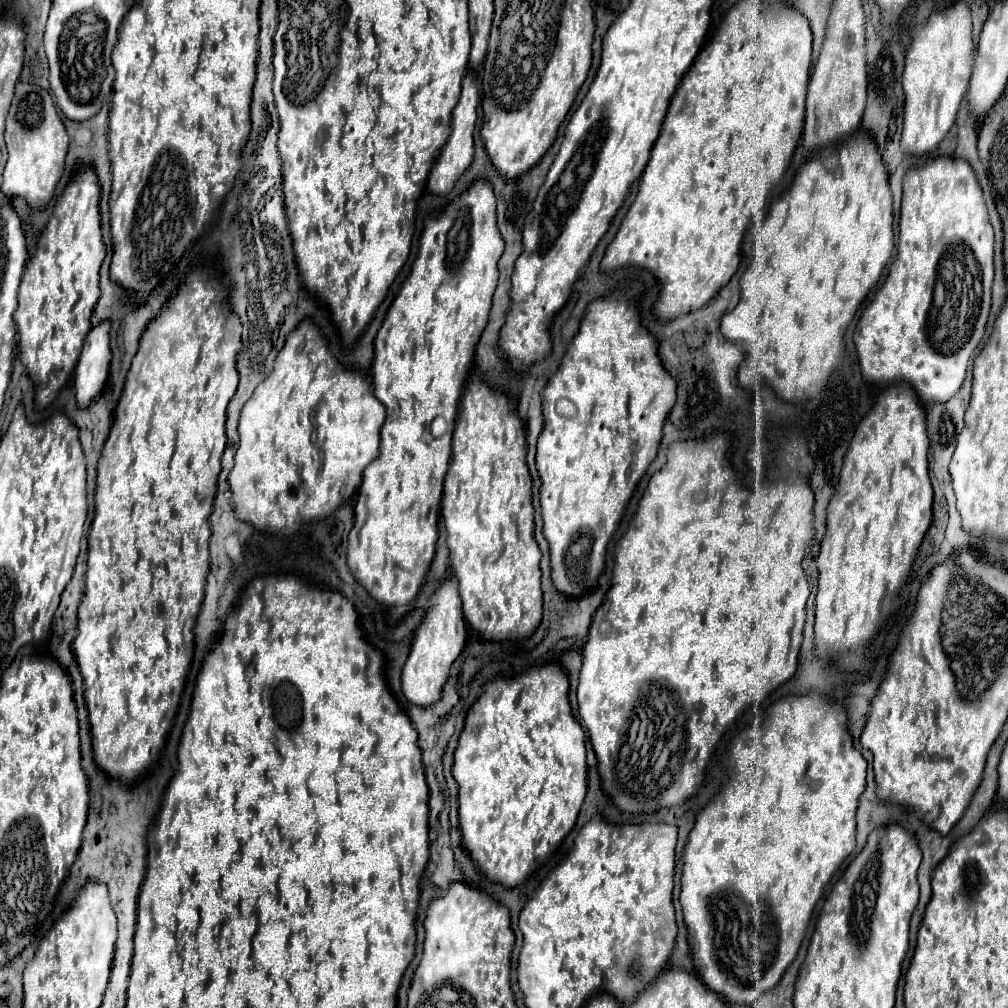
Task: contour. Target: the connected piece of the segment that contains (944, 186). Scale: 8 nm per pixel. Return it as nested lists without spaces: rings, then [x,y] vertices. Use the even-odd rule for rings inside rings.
[[[937,157],[923,167],[907,171],[903,181],[897,257],[891,263],[889,275],[877,291],[873,303],[863,311],[855,331],[855,345],[865,381],[911,383],[925,405],[945,403],[961,389],[967,365],[983,339],[983,329],[991,311],[993,243],[993,225],[989,221],[981,185],[969,161],[957,157]],[[939,329],[945,329],[943,333],[947,337],[953,335],[951,349],[941,347]]]

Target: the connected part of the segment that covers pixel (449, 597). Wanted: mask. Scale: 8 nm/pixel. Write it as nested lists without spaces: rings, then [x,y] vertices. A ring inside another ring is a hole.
[[[445,579],[443,585],[429,599],[429,605],[431,605],[429,613],[425,615],[423,623],[415,633],[407,663],[403,667],[403,677],[401,677],[405,697],[419,707],[429,707],[441,699],[443,685],[451,675],[451,667],[459,657],[459,653],[463,651],[469,637],[467,623],[461,615],[461,599],[459,599],[455,579]]]

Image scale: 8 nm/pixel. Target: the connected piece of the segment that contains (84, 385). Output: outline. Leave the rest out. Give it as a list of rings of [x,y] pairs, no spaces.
[[[93,327],[85,337],[75,369],[77,405],[87,409],[105,387],[109,375],[109,327]]]

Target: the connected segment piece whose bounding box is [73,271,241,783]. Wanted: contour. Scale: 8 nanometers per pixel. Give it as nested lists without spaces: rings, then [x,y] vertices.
[[[193,271],[187,281],[177,289],[177,293],[173,295],[169,307],[145,329],[145,335],[141,337],[141,347],[133,359],[133,367],[129,369],[129,375],[127,375],[127,381],[125,381],[125,389],[123,389],[123,395],[117,403],[117,409],[115,409],[115,421],[113,421],[113,427],[109,431],[109,437],[103,445],[103,453],[101,453],[101,459],[99,459],[99,469],[97,469],[97,489],[95,489],[95,519],[93,519],[93,525],[91,525],[91,533],[89,533],[89,559],[87,559],[87,573],[85,573],[85,595],[79,603],[79,611],[77,611],[77,637],[73,641],[73,655],[77,659],[77,665],[79,665],[79,671],[83,675],[83,683],[85,683],[85,703],[87,703],[87,713],[89,713],[89,723],[91,723],[91,741],[93,741],[93,755],[95,755],[95,761],[97,765],[109,775],[109,777],[115,777],[115,779],[121,779],[121,781],[137,781],[139,777],[143,777],[143,773],[157,761],[163,745],[165,745],[165,739],[167,739],[167,733],[173,725],[173,719],[177,715],[177,707],[179,707],[179,701],[181,701],[181,691],[183,691],[183,685],[185,685],[185,679],[187,679],[187,673],[189,673],[189,667],[191,667],[191,661],[193,661],[193,651],[195,651],[195,635],[193,635],[193,627],[195,627],[195,621],[197,621],[197,615],[199,615],[199,607],[201,607],[201,601],[203,601],[203,593],[205,593],[205,577],[209,573],[209,537],[211,537],[211,529],[209,529],[209,515],[211,515],[211,509],[213,509],[213,499],[215,499],[215,485],[217,485],[217,475],[221,471],[221,455],[225,451],[225,445],[227,445],[227,435],[225,435],[225,411],[227,411],[227,405],[231,401],[231,397],[235,395],[235,389],[237,389],[237,369],[235,369],[235,363],[237,363],[237,355],[241,351],[241,323],[237,323],[237,315],[233,315],[233,311],[229,311],[229,303],[225,303],[225,299],[229,297],[229,289],[223,287],[219,283],[219,279],[211,277],[207,271]]]

